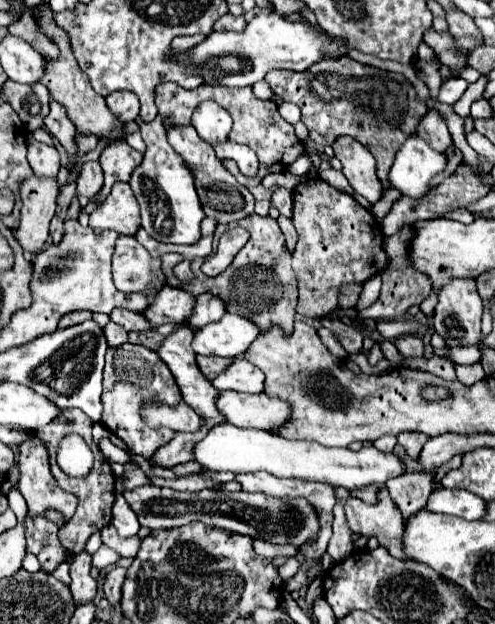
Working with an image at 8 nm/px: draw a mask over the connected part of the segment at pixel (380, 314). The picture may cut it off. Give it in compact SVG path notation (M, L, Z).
M404 226L398 234L390 236L384 240L384 250L386 254L390 256L390 266L384 270L382 276L382 292L380 292L380 298L374 306L366 308L360 312L360 318L372 318L372 320L394 320L394 318L400 318L408 312L410 306L414 304L422 304L430 290L432 290L432 282L426 274L414 270L408 262L408 242L412 238L412 228L410 226Z

